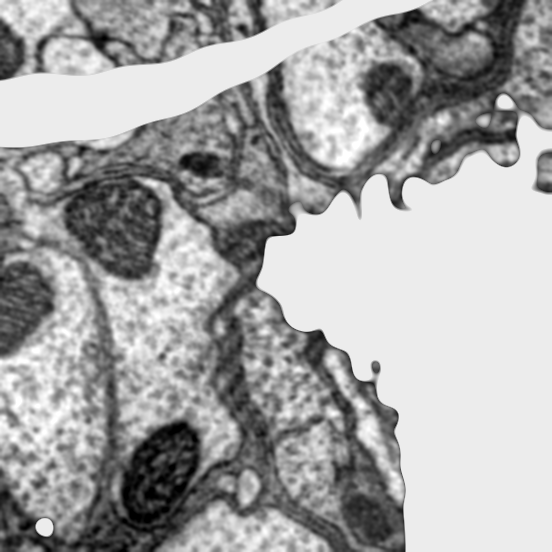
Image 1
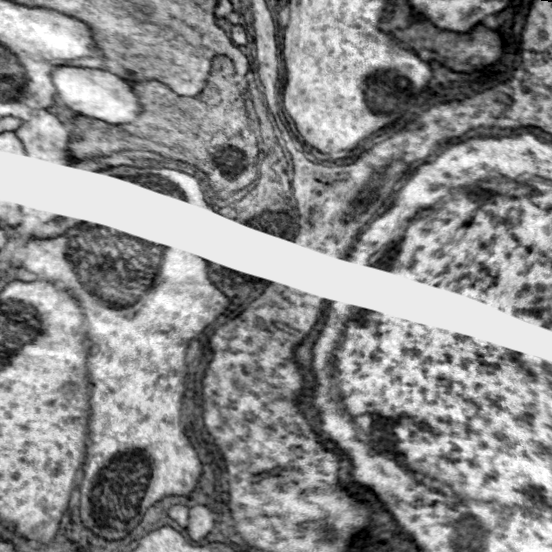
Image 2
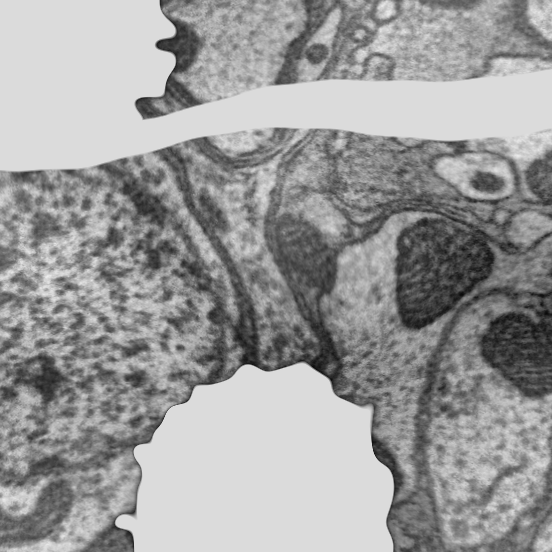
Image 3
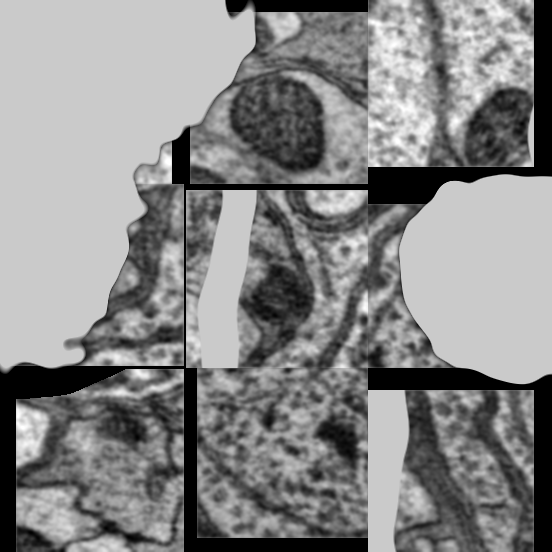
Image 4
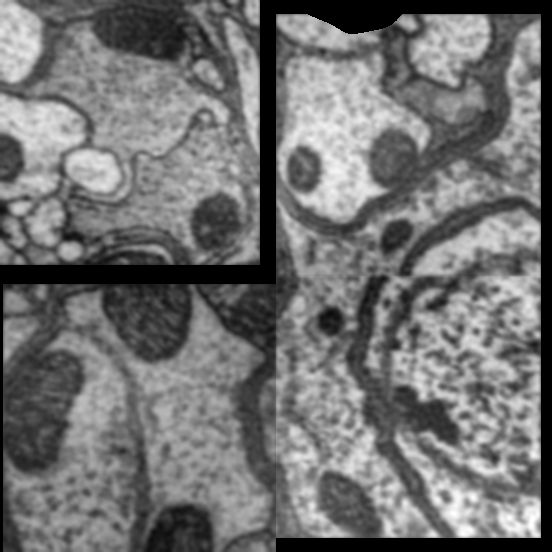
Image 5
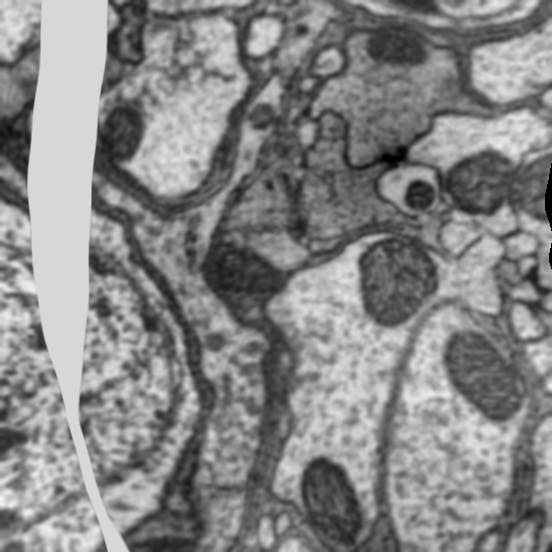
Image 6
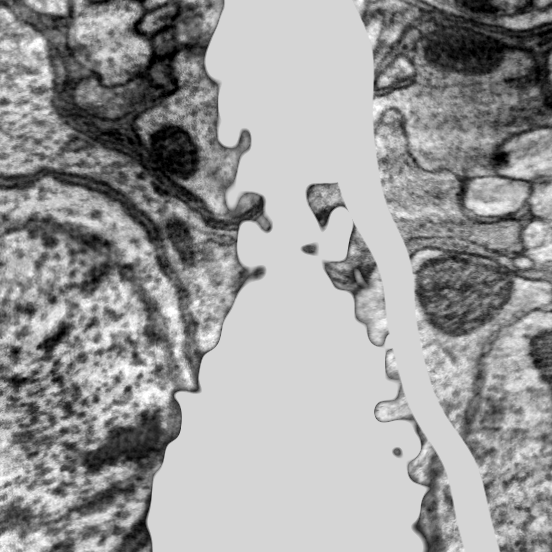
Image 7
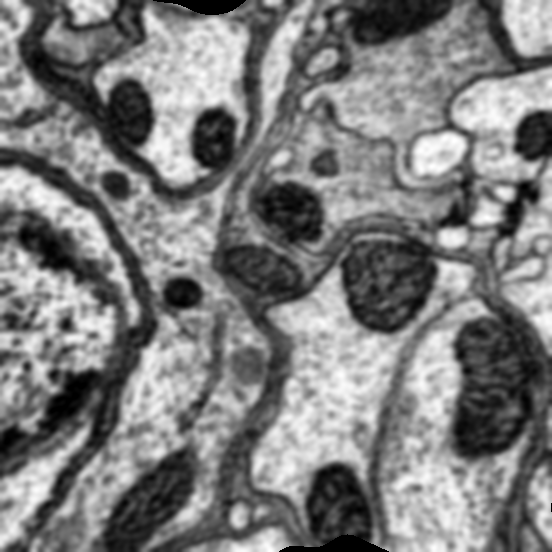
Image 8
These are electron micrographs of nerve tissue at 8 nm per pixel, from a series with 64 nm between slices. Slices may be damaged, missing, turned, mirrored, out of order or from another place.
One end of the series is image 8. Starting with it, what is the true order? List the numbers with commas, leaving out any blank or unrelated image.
8, 5, 7, 2, 1, 3, 6, 4

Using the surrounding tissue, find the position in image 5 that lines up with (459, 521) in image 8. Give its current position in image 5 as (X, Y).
(52, 548)

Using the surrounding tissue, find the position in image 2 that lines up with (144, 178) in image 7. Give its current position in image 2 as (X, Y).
(426, 124)

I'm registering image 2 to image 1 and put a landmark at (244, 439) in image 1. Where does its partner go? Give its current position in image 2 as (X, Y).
(199, 472)

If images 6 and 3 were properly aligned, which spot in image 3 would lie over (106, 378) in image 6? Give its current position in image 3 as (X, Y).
(154, 332)

